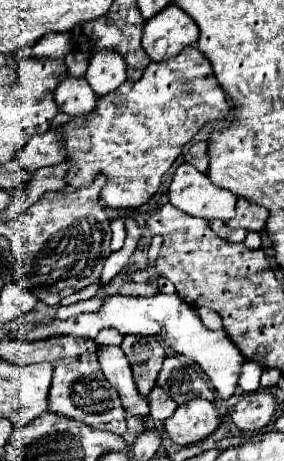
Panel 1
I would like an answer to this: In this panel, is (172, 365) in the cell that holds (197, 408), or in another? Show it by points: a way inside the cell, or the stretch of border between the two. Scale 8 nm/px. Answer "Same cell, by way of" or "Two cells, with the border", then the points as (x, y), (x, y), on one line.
Two cells, with the border (178, 405), (185, 404), (185, 402), (188, 402), (189, 400), (198, 397), (214, 402)

